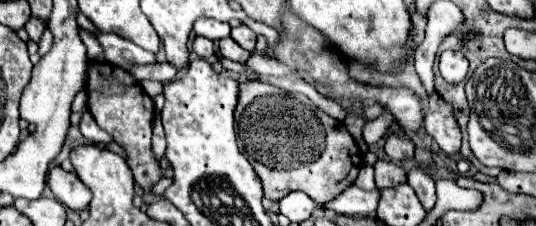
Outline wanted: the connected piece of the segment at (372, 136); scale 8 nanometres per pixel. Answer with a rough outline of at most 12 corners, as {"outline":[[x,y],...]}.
{"outline":[[384,113],[364,125],[364,141],[368,145],[386,137],[392,113]]}

